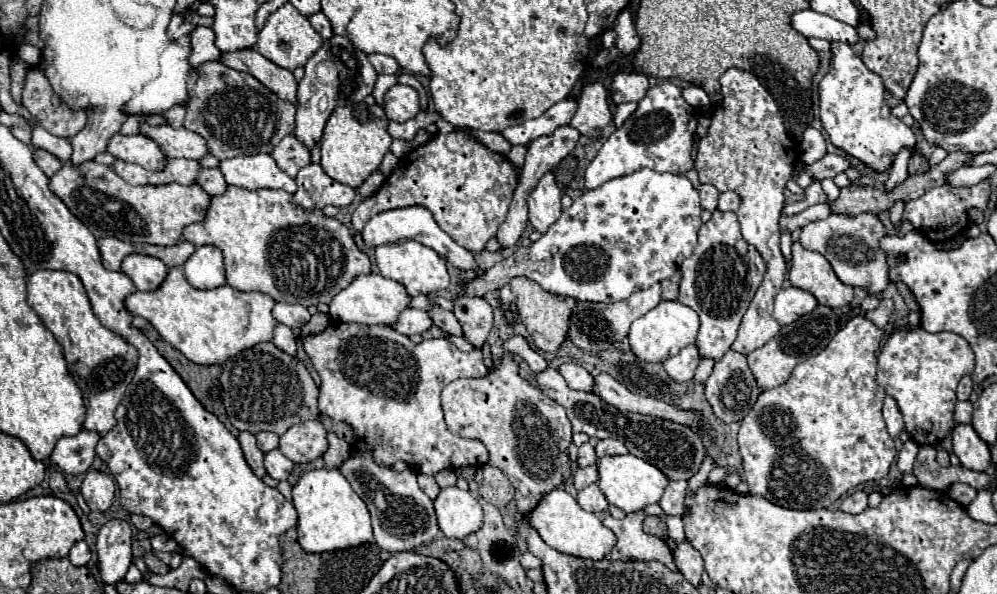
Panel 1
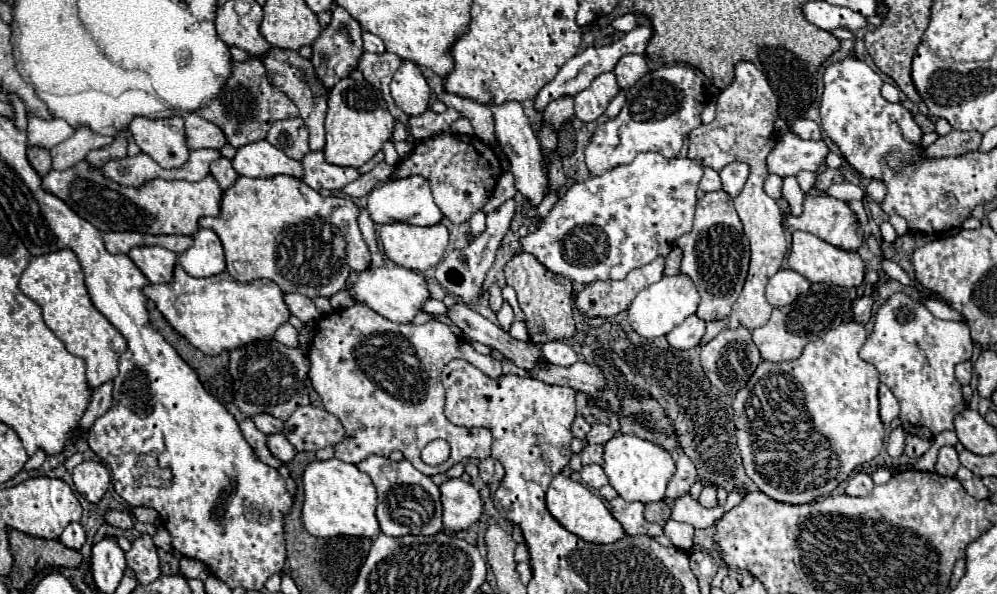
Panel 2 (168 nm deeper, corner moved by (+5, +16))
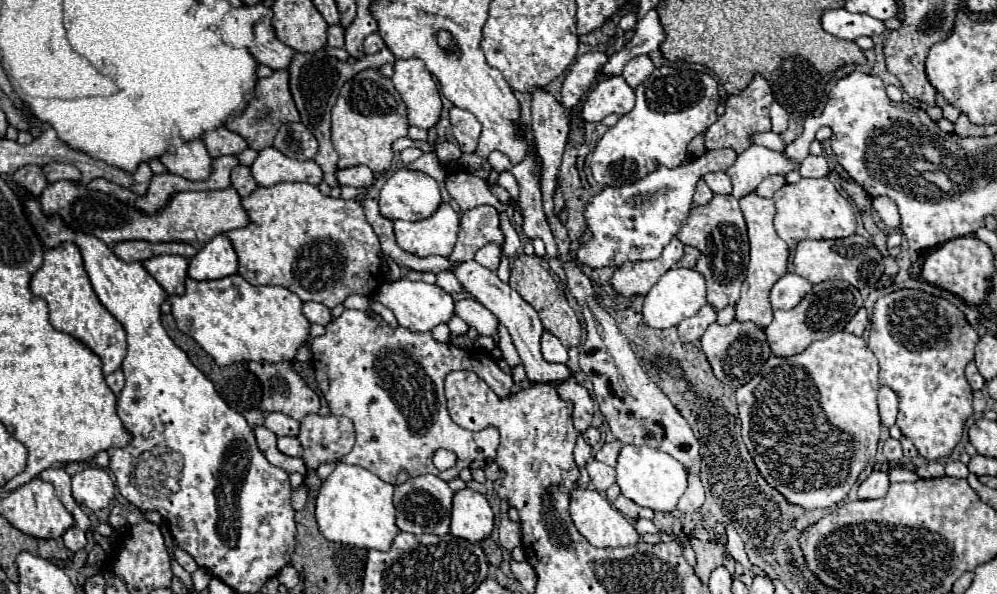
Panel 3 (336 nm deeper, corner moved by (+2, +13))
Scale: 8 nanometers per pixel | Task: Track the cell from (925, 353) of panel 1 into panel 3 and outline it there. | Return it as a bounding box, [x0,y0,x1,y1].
[868,289,978,457]

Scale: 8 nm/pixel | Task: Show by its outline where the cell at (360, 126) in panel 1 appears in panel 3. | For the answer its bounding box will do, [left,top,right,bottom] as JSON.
[332,69,408,173]

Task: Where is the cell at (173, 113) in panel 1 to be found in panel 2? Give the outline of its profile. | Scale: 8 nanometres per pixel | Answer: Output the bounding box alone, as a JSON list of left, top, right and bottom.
[129,116,189,168]

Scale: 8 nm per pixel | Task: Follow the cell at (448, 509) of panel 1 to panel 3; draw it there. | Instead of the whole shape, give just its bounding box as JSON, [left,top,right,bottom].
[450,489,494,543]

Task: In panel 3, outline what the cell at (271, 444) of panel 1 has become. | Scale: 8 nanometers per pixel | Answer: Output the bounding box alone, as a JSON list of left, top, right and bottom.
[264,413,300,437]

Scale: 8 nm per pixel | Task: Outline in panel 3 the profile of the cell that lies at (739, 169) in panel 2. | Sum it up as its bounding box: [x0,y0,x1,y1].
[726,145,798,199]

